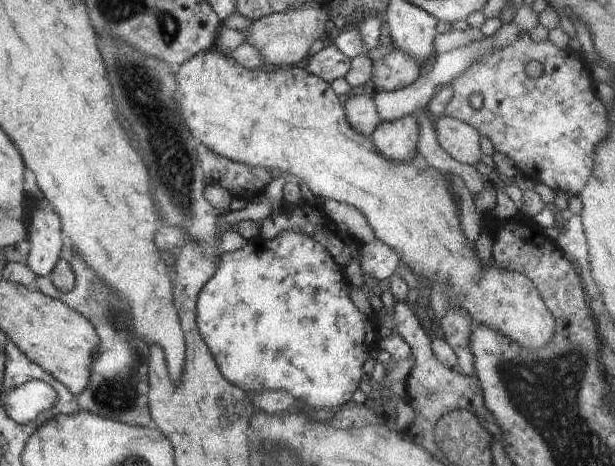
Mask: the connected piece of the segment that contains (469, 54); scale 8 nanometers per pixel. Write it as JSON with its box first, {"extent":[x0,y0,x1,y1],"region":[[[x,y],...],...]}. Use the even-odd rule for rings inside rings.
{"extent":[373,20,521,122],"region":[[[507,20],[491,37],[485,37],[479,42],[475,41],[469,46],[464,46],[448,53],[435,54],[431,62],[428,63],[426,70],[413,84],[396,91],[373,92],[374,105],[376,106],[380,122],[393,122],[400,118],[415,116],[419,112],[422,112],[429,105],[430,99],[435,96],[442,86],[449,84],[459,74],[465,72],[469,68],[469,65],[478,58],[489,54],[493,49],[503,48],[511,44],[514,40],[517,40],[518,34],[521,31],[512,22]]]}

